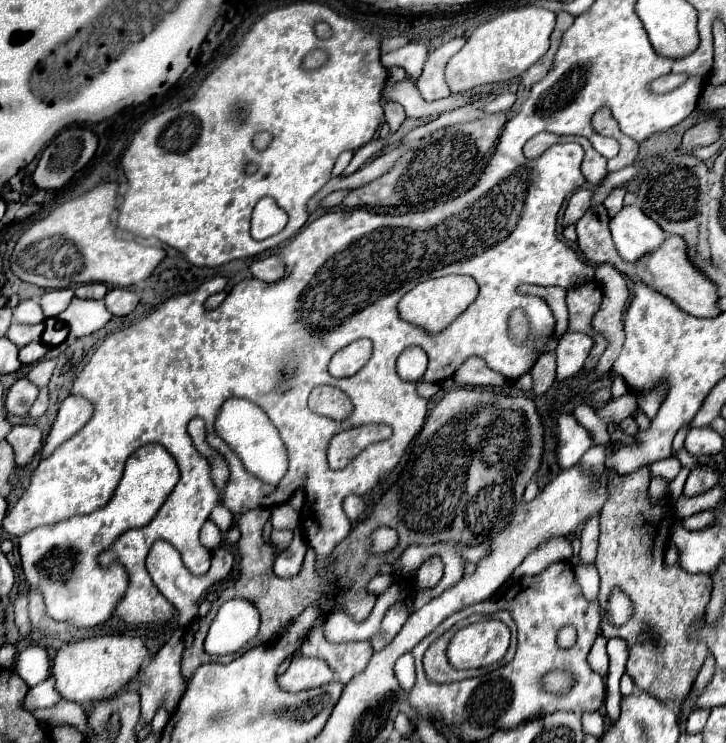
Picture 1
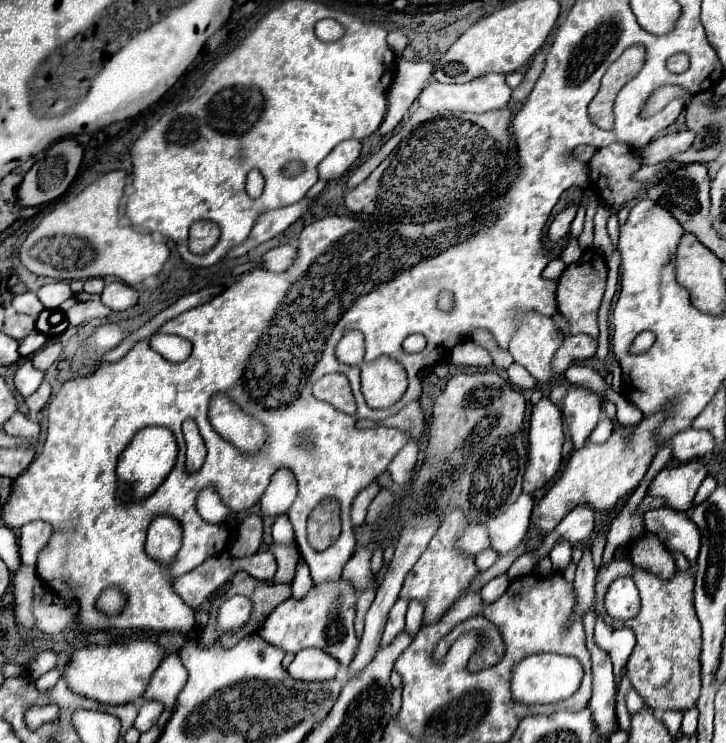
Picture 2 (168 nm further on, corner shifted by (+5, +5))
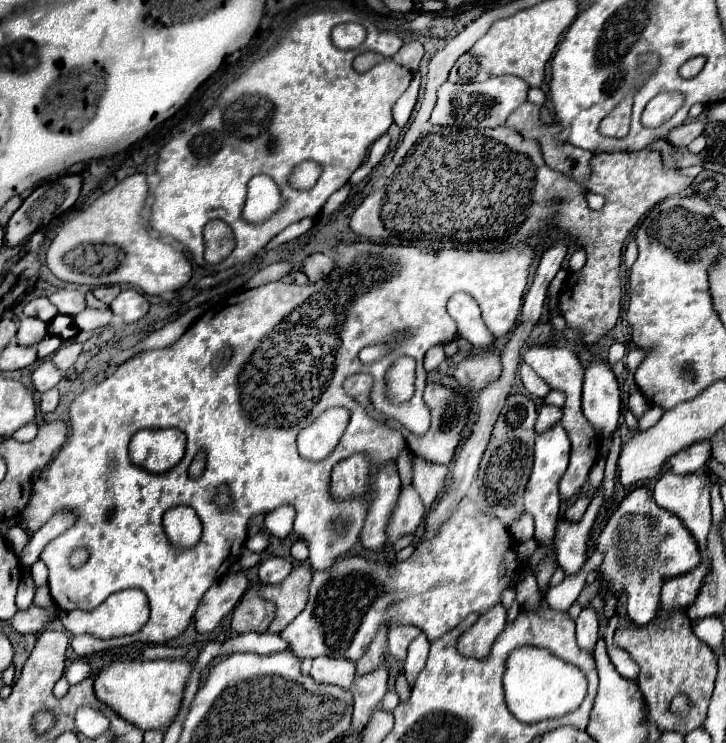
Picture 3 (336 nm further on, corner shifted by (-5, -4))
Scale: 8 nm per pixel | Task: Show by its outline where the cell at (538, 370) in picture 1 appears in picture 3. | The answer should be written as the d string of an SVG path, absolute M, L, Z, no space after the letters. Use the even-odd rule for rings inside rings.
M544 406L540 408L540 414L538 414L538 422L536 422L536 432L544 432L544 430L550 430L552 426L556 426L562 418L562 410L560 408L550 408L550 406Z

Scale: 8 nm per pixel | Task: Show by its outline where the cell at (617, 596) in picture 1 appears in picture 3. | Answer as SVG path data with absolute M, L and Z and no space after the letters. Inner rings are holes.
M646 486L632 488L626 494L626 498L618 504L618 508L612 512L612 518L608 518L604 530L600 532L596 540L596 550L604 554L604 560L600 564L600 578L604 582L604 590L608 588L616 596L620 592L626 592L626 612L630 620L638 626L650 624L656 618L656 612L660 608L660 588L662 588L664 576L666 580L676 578L690 572L696 564L700 564L700 550L698 550L696 540L688 532L688 528L684 528L684 524L680 522L680 518L676 518L676 514L656 506L652 492ZM636 506L644 506L644 510L652 514L652 526L656 526L656 532L654 532L656 546L650 550L650 558L644 562L644 566L640 566L640 574L632 574L632 558L622 558L620 546L616 546L616 534L620 534L620 526L624 526L628 518L632 518L632 508Z

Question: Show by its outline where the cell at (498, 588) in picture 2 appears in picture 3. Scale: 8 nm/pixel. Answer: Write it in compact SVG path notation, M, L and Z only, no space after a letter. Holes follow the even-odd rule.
M502 604L494 606L486 614L482 614L474 626L470 626L460 638L458 638L458 652L462 656L472 656L472 658L486 658L490 654L490 648L498 634L506 626L506 610Z

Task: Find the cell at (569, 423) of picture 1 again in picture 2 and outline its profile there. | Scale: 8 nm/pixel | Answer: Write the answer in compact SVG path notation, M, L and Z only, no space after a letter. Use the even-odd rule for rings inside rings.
M572 385L558 407L568 425L574 449L580 449L600 421L600 397L580 385Z

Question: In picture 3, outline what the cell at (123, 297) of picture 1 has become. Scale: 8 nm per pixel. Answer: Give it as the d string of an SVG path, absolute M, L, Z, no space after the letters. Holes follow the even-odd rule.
M122 290L118 294L118 298L110 304L110 308L124 322L136 322L136 320L140 320L148 312L150 304L144 298L144 294L140 294L140 292L136 292L136 290Z

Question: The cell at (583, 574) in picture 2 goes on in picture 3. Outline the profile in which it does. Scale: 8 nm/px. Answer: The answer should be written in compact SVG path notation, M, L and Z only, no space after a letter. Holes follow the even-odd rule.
M584 608L576 620L578 646L584 652L592 652L598 642L598 612L594 608Z

